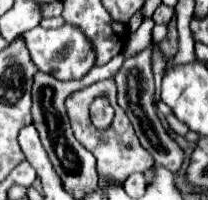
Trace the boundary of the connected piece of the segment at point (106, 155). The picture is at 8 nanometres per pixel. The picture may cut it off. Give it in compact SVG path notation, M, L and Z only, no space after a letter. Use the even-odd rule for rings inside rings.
M114 80L96 82L94 86L88 86L84 90L78 90L74 94L70 94L68 100L66 100L66 108L68 108L68 116L70 116L70 124L72 124L74 136L80 140L80 144L86 150L90 150L96 156L96 160L98 160L98 172L100 174L112 176L114 180L124 182L130 174L134 174L134 172L148 172L154 166L154 158L142 148L142 144L140 144L138 136L134 134L134 128L132 128L126 112L122 112L122 108L116 102L116 84L114 84ZM98 96L106 96L110 100L112 108L116 110L114 122L106 130L94 128L94 124L90 122L90 116L88 116L88 108L94 102L94 98L98 98Z

